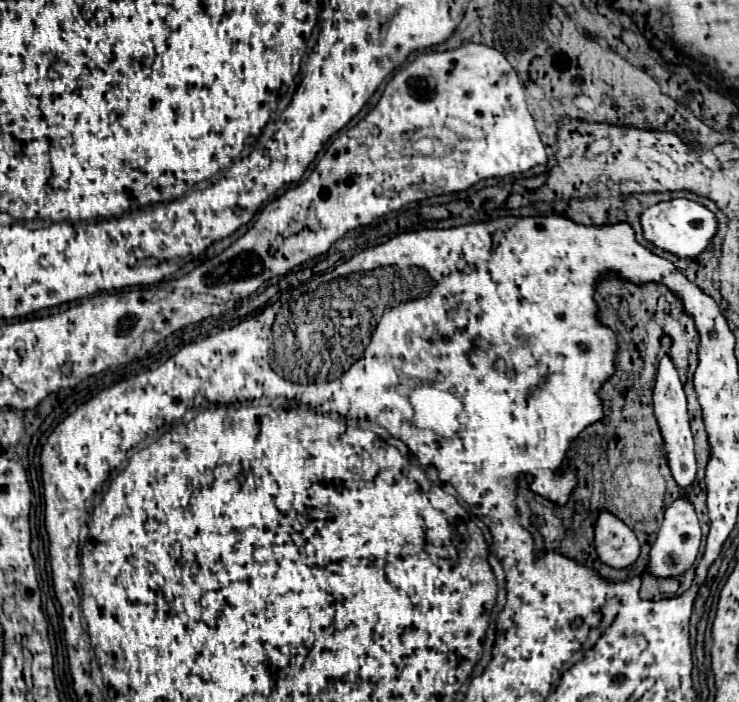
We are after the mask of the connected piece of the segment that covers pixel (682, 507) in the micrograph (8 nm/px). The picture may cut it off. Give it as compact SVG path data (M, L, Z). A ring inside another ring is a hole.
M679 497L665 509L663 525L659 529L657 541L653 543L653 549L649 555L649 573L657 577L677 577L685 573L695 563L699 545L701 545L701 527L699 527L695 507L689 499Z

